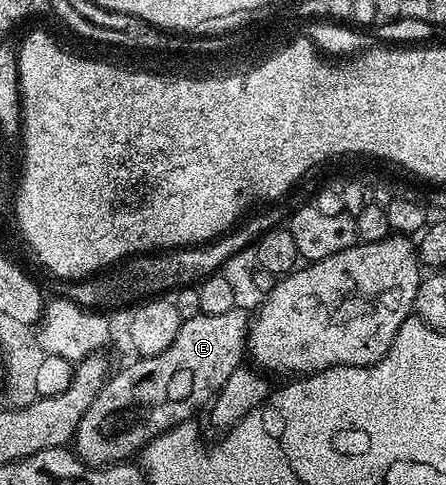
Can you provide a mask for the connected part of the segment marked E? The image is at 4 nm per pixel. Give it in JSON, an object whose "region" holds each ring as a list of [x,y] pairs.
{"region":[[[237,306],[226,310],[226,314],[201,314],[185,320],[174,342],[162,353],[154,357],[141,356],[134,359],[133,364],[126,365],[121,372],[113,371],[104,381],[98,398],[90,402],[90,410],[82,414],[82,422],[78,422],[74,437],[76,455],[92,468],[107,468],[128,462],[133,459],[135,452],[136,455],[143,453],[144,448],[161,432],[168,432],[177,424],[191,421],[192,415],[215,397],[226,378],[230,378],[230,374],[234,374],[234,370],[245,363],[250,316],[242,308]]]}

